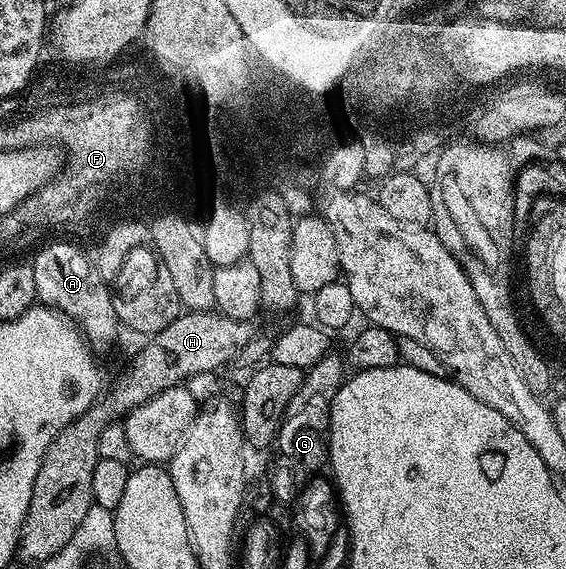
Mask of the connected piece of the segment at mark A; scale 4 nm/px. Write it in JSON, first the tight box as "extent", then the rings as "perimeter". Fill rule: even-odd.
{"extent":[31,241,119,352],"perimeter":[[[49,241],[40,249],[42,251],[31,259],[38,300],[72,319],[94,352],[107,350],[116,341],[119,332],[115,295],[107,279],[99,275],[92,258],[84,255],[73,241]]]}

